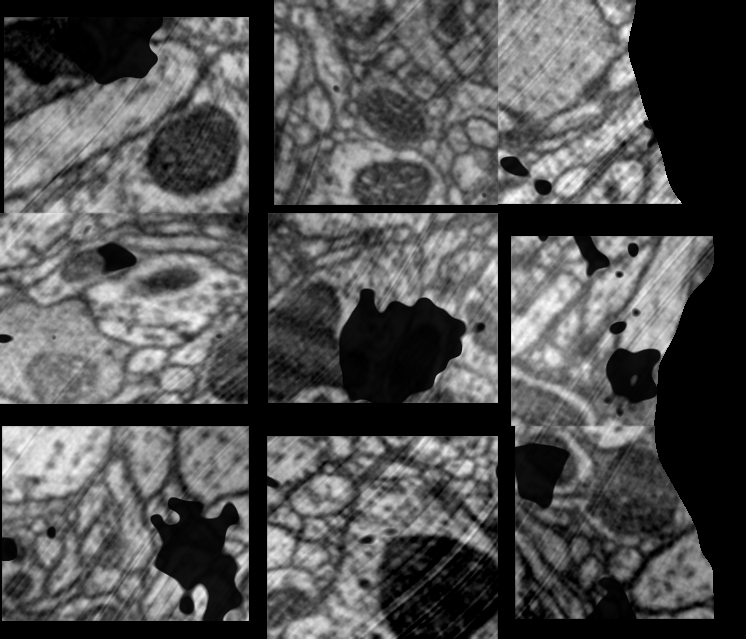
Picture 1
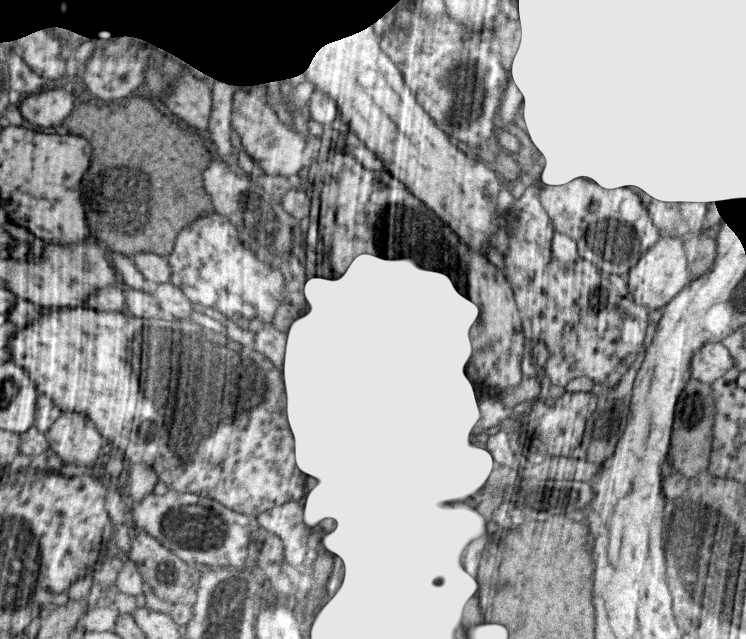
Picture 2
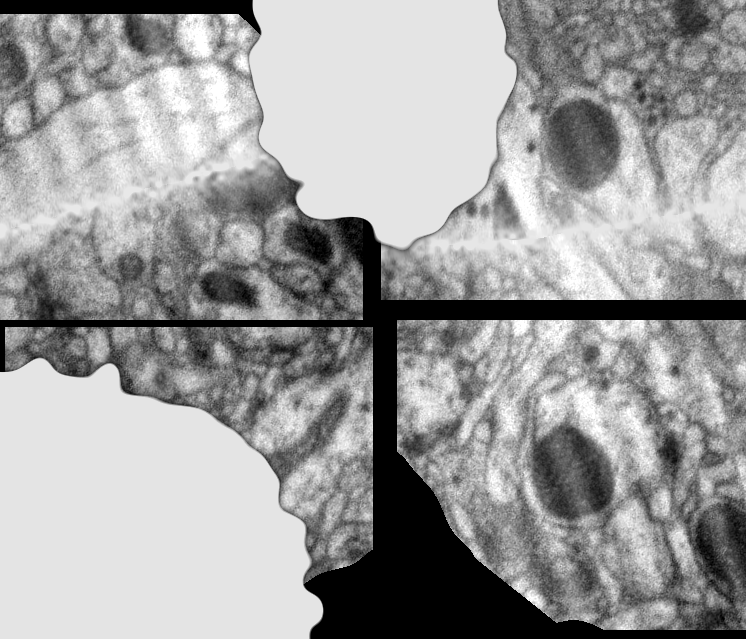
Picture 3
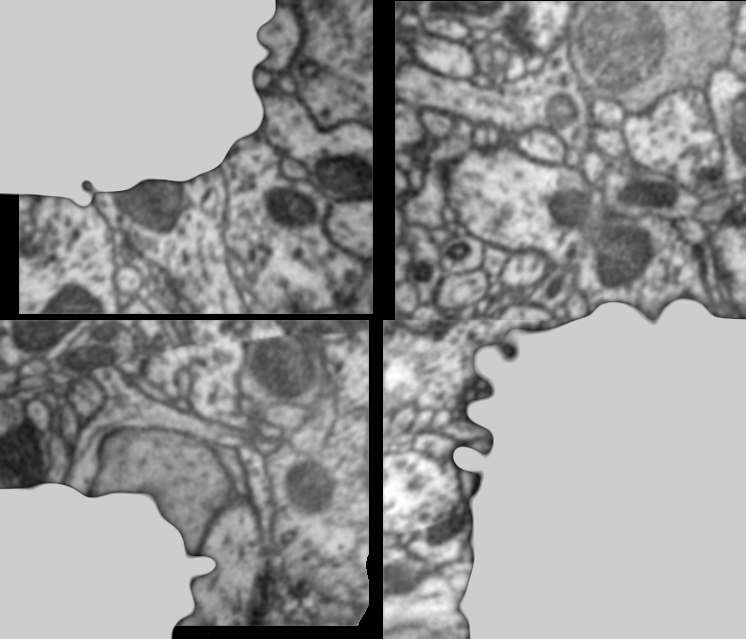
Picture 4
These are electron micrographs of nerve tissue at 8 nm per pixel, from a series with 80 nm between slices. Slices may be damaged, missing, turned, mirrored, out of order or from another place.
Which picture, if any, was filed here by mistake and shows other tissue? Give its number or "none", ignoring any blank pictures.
3

